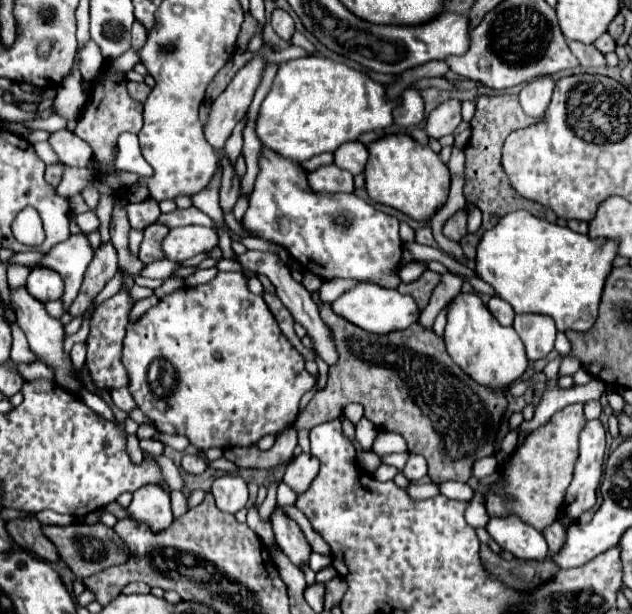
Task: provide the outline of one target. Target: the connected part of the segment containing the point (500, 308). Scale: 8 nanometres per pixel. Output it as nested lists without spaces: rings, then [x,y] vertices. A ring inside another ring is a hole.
[[[493,296],[487,308],[489,308],[489,312],[497,318],[497,322],[499,322],[499,324],[503,324],[503,326],[511,326],[511,324],[513,324],[515,312],[513,312],[513,308],[511,308],[505,300],[501,300],[501,298]]]

